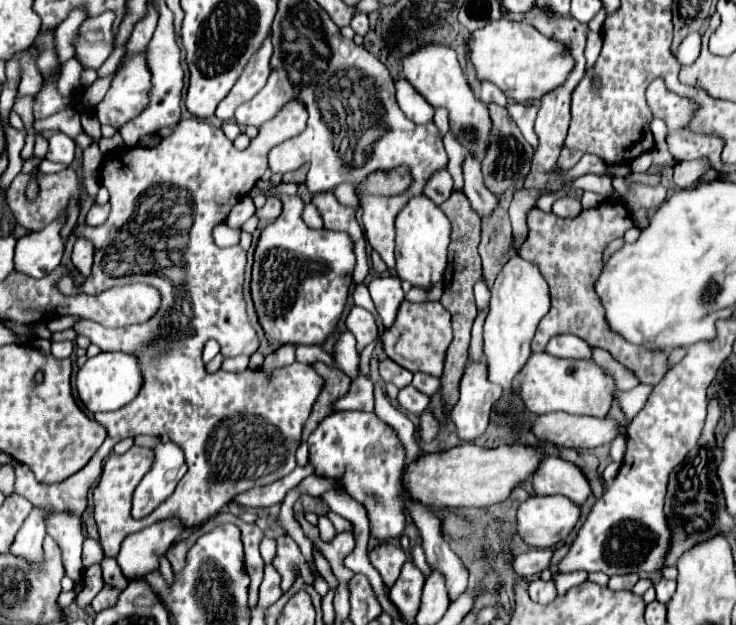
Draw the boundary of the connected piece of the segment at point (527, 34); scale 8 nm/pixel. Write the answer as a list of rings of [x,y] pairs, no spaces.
[[[506,18],[490,22],[470,34],[470,60],[476,66],[480,80],[490,80],[514,102],[540,100],[542,94],[562,86],[570,68],[574,68],[574,60],[560,42],[540,34],[526,22],[510,22]]]

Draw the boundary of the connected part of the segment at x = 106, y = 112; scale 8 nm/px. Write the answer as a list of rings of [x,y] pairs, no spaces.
[[[144,54],[130,58],[112,80],[104,100],[96,106],[100,124],[122,128],[130,118],[138,116],[148,106],[150,86],[150,70]]]

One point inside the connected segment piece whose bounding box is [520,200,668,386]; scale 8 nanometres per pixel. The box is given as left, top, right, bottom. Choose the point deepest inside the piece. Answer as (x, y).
(568, 251)

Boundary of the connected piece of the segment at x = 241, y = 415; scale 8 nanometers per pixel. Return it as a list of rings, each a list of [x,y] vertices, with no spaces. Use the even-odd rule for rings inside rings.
[[[294,100],[284,106],[284,116],[274,116],[259,127],[258,136],[250,142],[246,150],[236,150],[234,144],[224,136],[220,128],[214,128],[206,120],[182,120],[170,136],[166,136],[158,146],[154,148],[118,148],[116,152],[108,154],[102,170],[100,170],[100,182],[110,192],[110,218],[100,226],[88,226],[78,224],[76,234],[80,238],[90,238],[94,244],[94,266],[86,282],[76,288],[76,294],[98,295],[114,284],[132,284],[142,282],[158,288],[162,294],[162,308],[154,318],[146,320],[144,324],[134,324],[134,332],[128,334],[94,334],[92,330],[86,332],[86,320],[82,320],[76,330],[78,334],[90,338],[92,344],[100,346],[104,352],[126,352],[136,354],[138,362],[142,364],[142,390],[138,392],[136,400],[132,400],[128,406],[106,412],[106,414],[94,414],[94,418],[108,430],[108,438],[100,446],[100,450],[94,454],[94,458],[88,462],[86,468],[82,468],[78,474],[70,476],[68,480],[60,484],[40,484],[36,482],[34,474],[28,470],[28,466],[20,464],[16,466],[16,492],[26,496],[34,506],[42,506],[48,512],[70,512],[70,514],[82,514],[88,506],[88,490],[98,480],[102,472],[102,462],[112,452],[114,444],[118,444],[124,438],[134,438],[140,434],[146,436],[168,436],[174,440],[174,444],[182,446],[182,452],[186,456],[188,472],[178,482],[172,496],[168,496],[152,514],[148,514],[142,520],[134,520],[130,516],[130,502],[136,486],[146,476],[154,462],[154,451],[146,448],[130,448],[126,454],[110,454],[102,478],[98,486],[94,488],[94,518],[100,532],[100,544],[104,548],[106,556],[118,556],[120,542],[132,534],[138,532],[154,522],[162,522],[164,518],[178,518],[182,522],[184,530],[190,530],[190,526],[198,526],[198,522],[206,522],[206,518],[212,518],[212,514],[218,514],[238,492],[252,490],[254,486],[268,486],[270,482],[276,482],[290,474],[296,468],[296,448],[300,446],[300,434],[302,426],[320,396],[324,388],[324,378],[310,368],[310,364],[294,362],[290,366],[282,366],[274,372],[272,382],[266,384],[266,378],[260,370],[250,372],[244,370],[240,374],[232,372],[214,372],[208,374],[204,370],[202,362],[202,348],[208,338],[254,338],[254,344],[258,344],[256,332],[248,322],[246,316],[246,304],[242,298],[242,282],[244,282],[244,266],[246,266],[246,251],[240,244],[228,248],[218,248],[212,240],[212,228],[218,222],[224,222],[230,214],[230,208],[240,202],[242,194],[248,194],[258,178],[268,170],[266,154],[272,146],[302,134],[306,128],[306,106],[302,102]],[[132,270],[152,270],[150,274],[138,274]],[[152,346],[158,346],[158,350],[166,352],[152,352]]]

